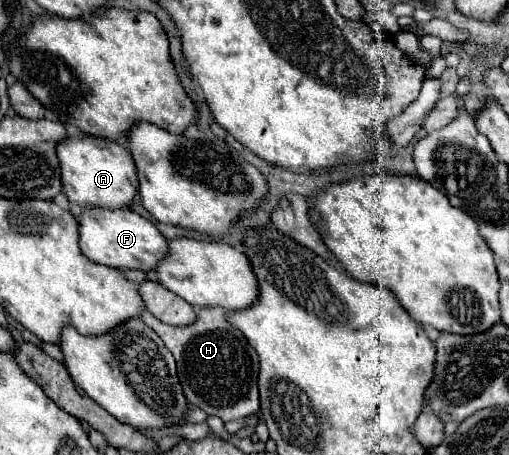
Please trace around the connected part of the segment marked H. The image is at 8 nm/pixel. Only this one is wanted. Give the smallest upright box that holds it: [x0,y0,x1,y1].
[141,308,259,422]

